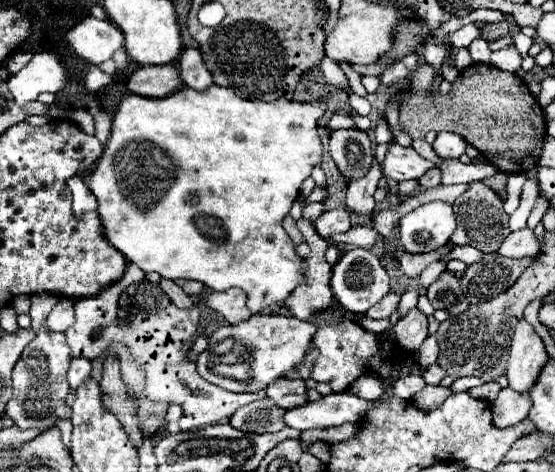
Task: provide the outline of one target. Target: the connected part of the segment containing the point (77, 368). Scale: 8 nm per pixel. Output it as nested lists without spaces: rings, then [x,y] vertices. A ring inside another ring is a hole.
[[[72,358],[70,360],[70,370],[68,370],[68,382],[72,388],[80,386],[82,380],[88,380],[90,378],[90,362],[86,358]]]

